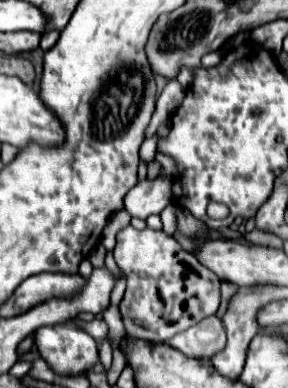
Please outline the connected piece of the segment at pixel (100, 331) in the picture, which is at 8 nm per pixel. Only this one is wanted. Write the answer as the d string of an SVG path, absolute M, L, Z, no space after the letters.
M74 318L72 322L78 324L84 332L88 332L88 334L90 334L92 338L96 338L96 340L104 340L104 336L108 334L108 326L106 326L106 322L104 322L104 320L98 320L98 318L94 318L92 322L82 322L82 320Z

